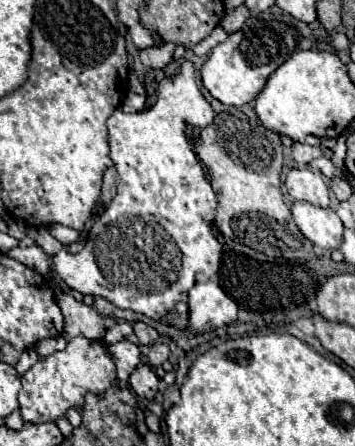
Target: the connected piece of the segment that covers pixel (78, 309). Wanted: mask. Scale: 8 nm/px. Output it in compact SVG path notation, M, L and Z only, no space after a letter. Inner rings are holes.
M59 293L56 297L57 304L63 309L65 317L65 341L75 337L87 337L91 341L101 341L105 337L103 317L85 303L79 303L75 297L67 293Z

